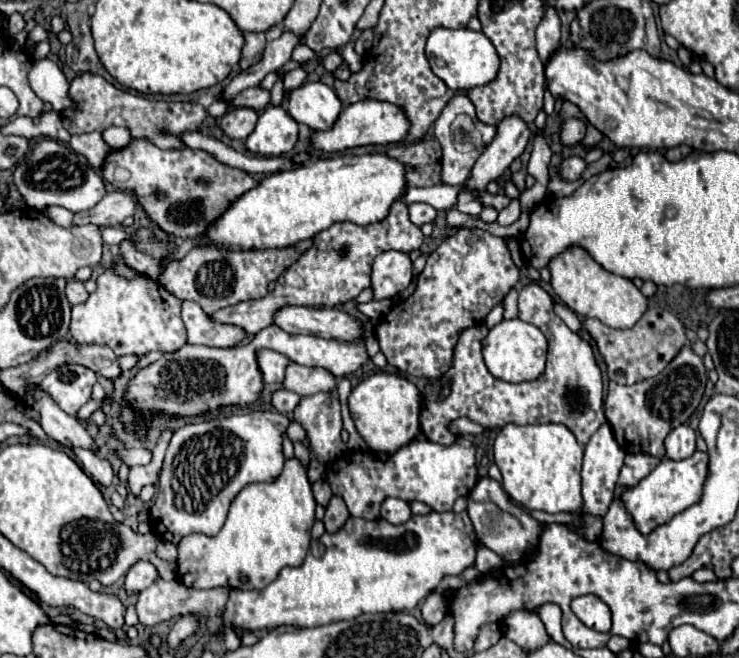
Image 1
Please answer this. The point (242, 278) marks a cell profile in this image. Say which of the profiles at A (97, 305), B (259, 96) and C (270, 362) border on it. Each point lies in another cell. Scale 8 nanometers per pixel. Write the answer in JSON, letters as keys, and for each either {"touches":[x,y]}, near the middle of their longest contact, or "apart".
{"A":{"touches":[168,290]},"B":"apart","C":"apart"}

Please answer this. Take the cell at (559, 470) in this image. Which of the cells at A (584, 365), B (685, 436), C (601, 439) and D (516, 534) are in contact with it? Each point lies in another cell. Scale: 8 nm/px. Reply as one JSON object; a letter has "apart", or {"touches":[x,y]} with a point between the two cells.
{"A":{"touches":[564,425]},"B":"apart","C":{"touches":[580,479]},"D":{"touches":[505,491]}}

